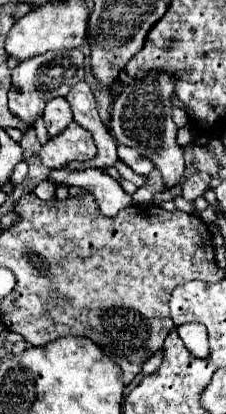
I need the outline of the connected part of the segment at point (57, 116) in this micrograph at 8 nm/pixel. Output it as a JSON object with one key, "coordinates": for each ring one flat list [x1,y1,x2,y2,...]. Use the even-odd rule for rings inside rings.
{"coordinates":[[54,97,46,109,44,109,44,123,48,129,48,137,58,135,62,129,68,127,68,123,72,121,72,109,66,101,66,97]]}

